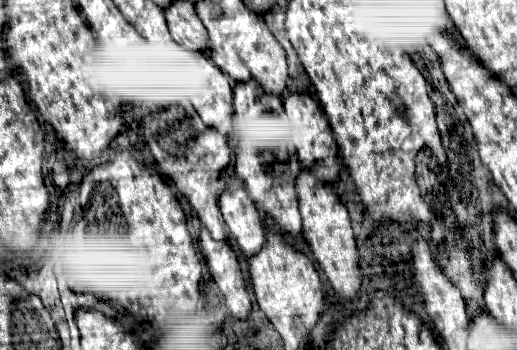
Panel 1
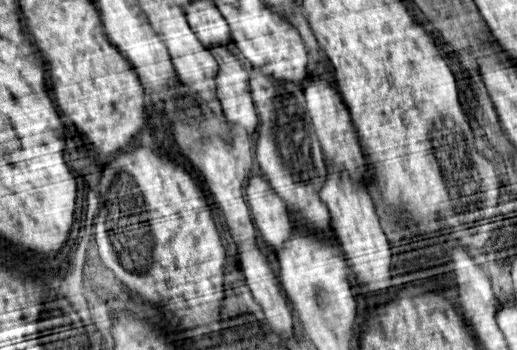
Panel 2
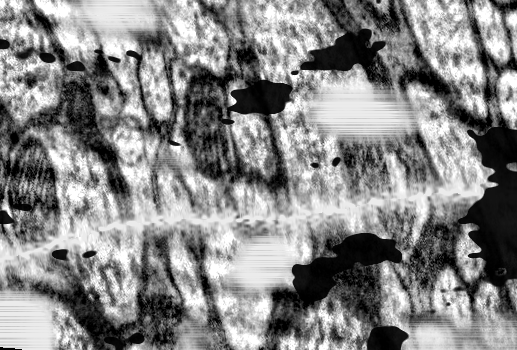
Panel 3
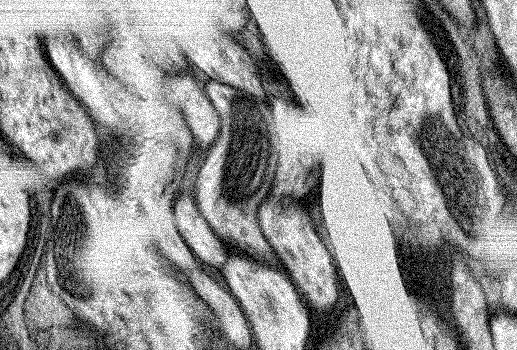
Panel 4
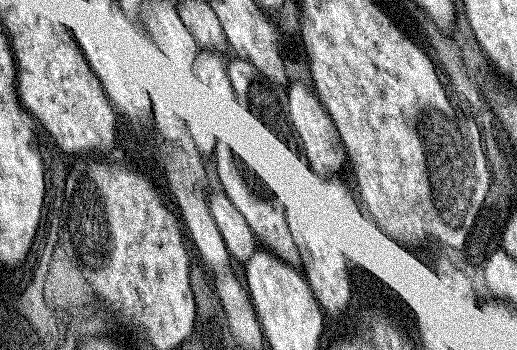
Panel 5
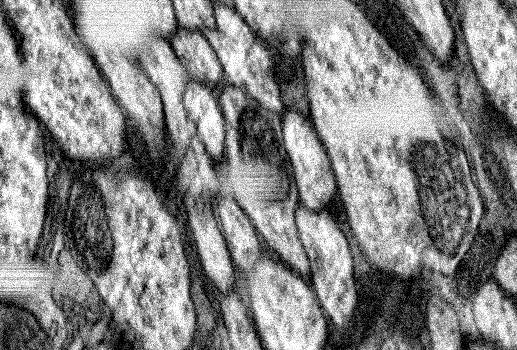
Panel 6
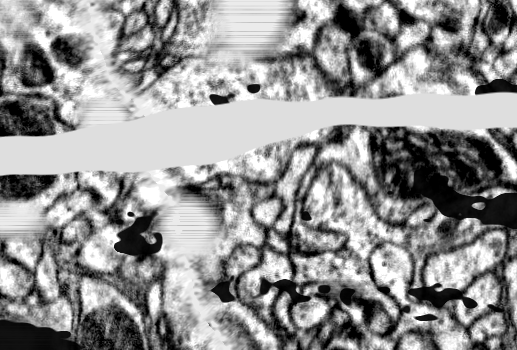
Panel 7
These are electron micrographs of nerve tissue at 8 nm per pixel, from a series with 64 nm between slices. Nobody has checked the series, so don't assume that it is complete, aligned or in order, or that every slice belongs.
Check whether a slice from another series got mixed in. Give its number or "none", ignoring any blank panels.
7

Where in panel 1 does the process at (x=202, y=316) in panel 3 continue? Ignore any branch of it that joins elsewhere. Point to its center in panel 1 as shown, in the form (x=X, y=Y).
(x=226, y=273)

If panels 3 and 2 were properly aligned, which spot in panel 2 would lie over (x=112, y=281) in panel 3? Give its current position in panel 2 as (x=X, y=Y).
(x=192, y=304)

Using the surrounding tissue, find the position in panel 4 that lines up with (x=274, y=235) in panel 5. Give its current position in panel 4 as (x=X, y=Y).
(x=243, y=240)

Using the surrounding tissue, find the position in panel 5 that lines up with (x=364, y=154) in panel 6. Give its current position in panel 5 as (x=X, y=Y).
(x=371, y=124)

